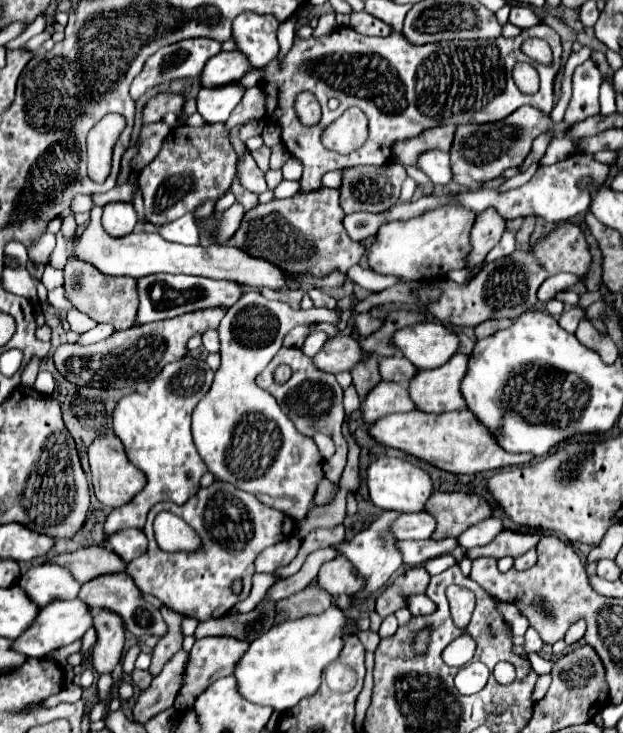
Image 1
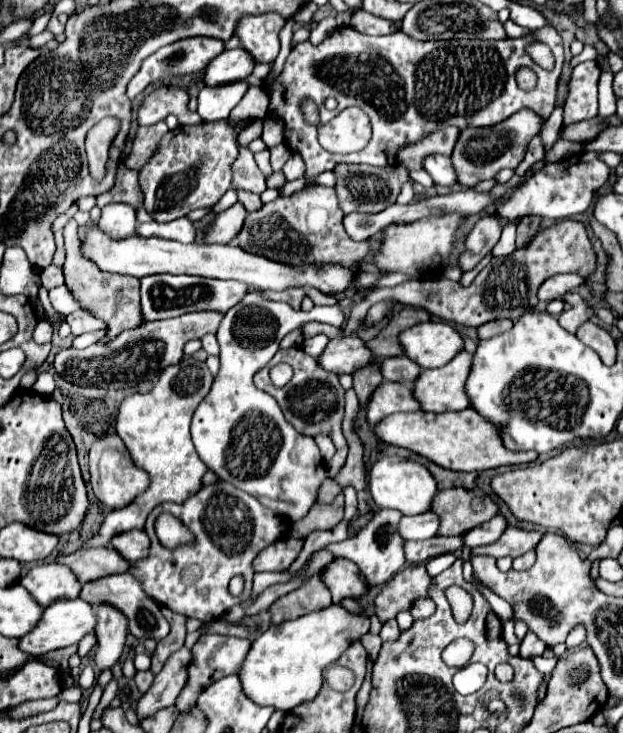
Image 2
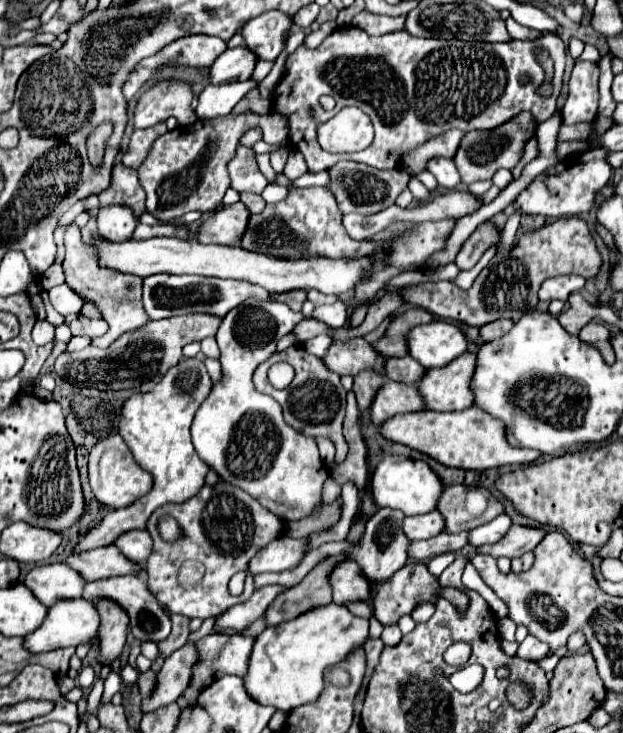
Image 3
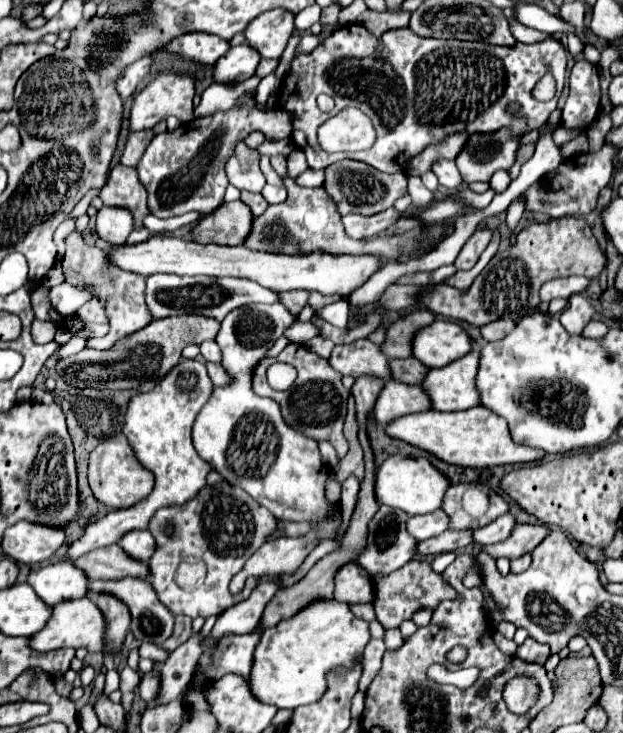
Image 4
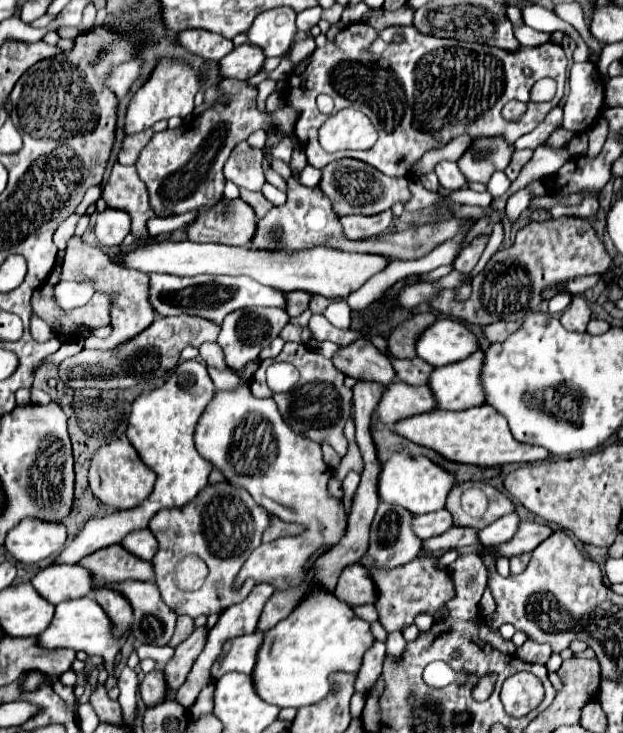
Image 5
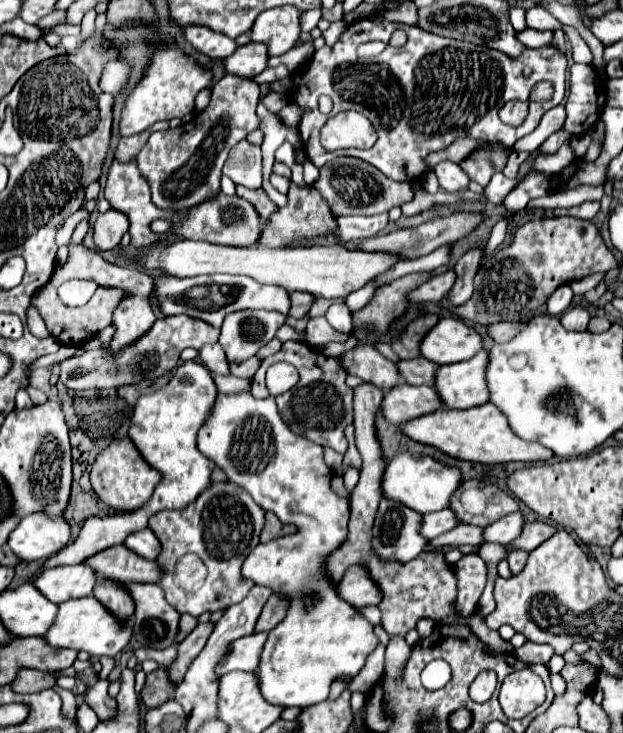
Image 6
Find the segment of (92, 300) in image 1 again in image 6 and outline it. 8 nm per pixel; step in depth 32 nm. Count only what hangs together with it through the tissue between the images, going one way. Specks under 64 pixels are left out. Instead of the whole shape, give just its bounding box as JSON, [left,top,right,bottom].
[50,244,156,352]

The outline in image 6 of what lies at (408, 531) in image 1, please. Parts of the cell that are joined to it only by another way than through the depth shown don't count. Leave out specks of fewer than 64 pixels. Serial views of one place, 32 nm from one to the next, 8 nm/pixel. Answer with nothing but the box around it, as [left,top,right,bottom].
[420,510,458,540]

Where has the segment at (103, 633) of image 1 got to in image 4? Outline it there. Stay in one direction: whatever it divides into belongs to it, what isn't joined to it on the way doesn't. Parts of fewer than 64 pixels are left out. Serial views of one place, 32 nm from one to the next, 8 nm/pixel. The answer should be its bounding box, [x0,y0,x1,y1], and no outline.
[92,594,130,654]

